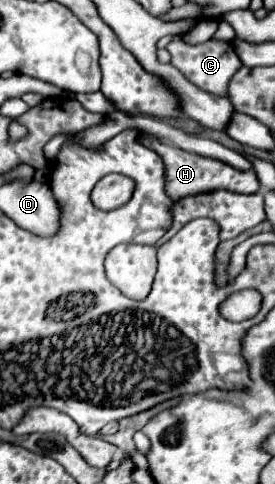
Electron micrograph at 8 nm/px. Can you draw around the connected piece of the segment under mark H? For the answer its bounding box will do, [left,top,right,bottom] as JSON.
[141,134,259,200]

